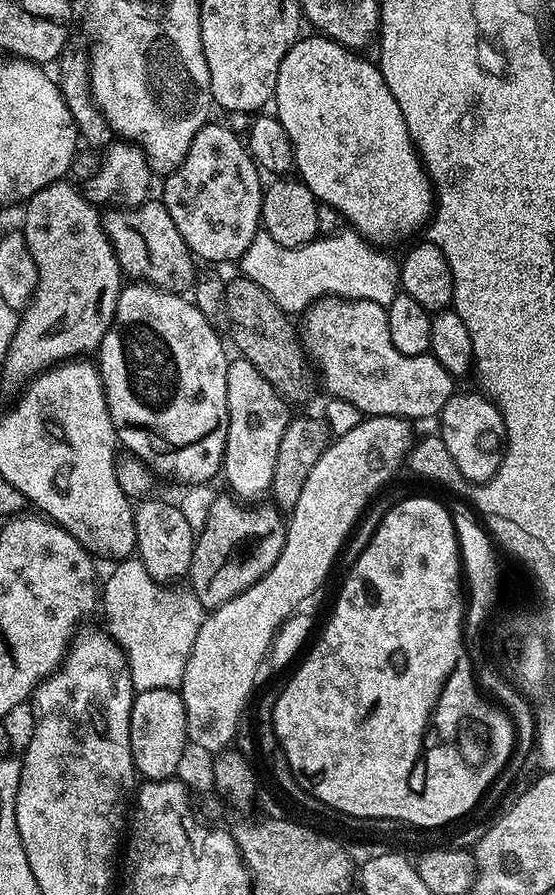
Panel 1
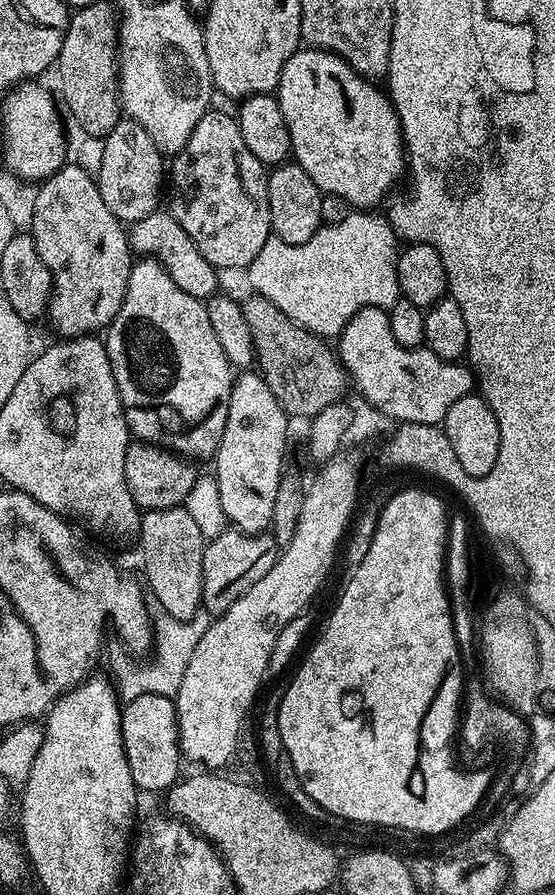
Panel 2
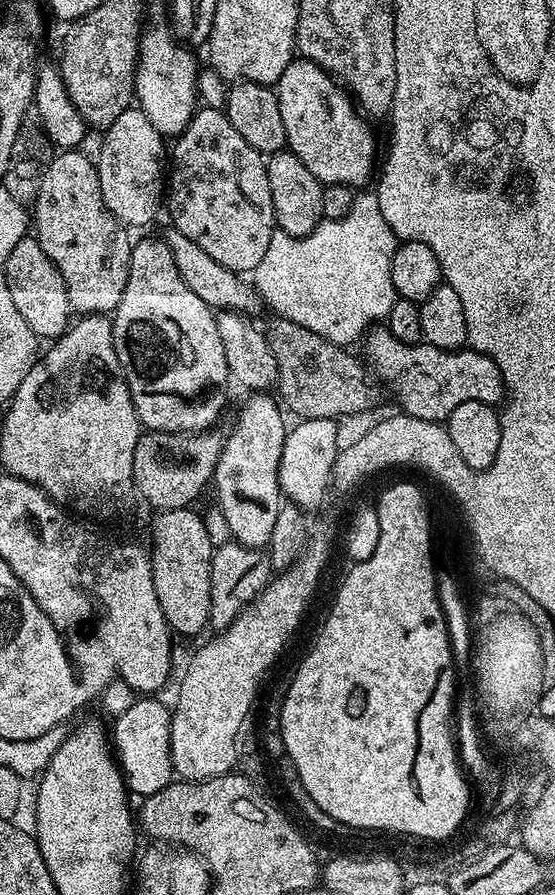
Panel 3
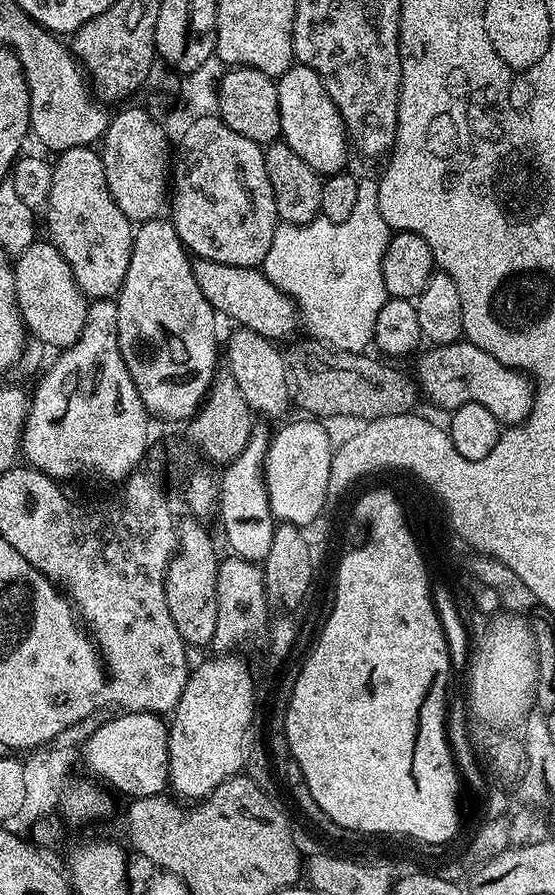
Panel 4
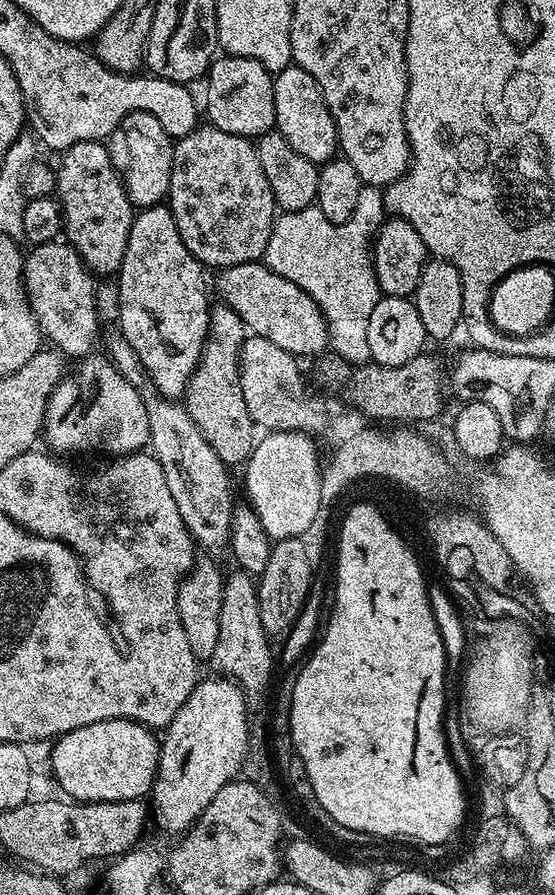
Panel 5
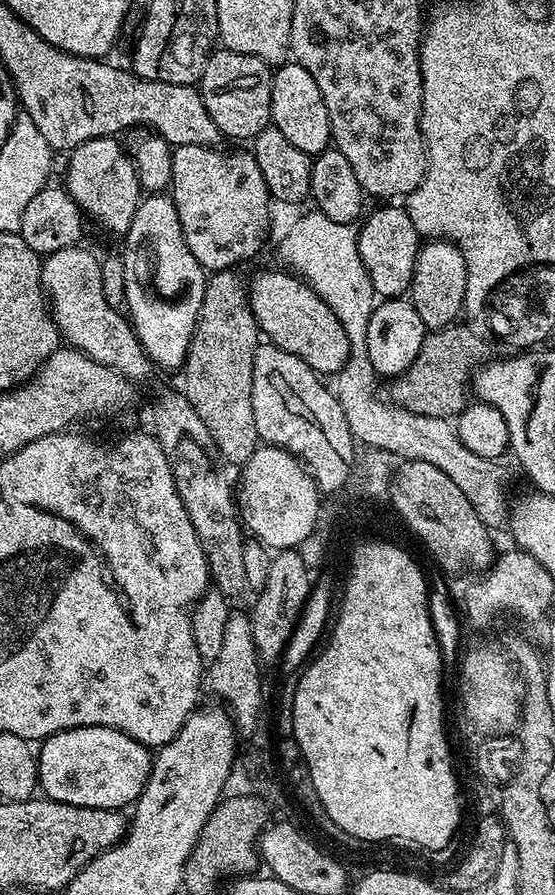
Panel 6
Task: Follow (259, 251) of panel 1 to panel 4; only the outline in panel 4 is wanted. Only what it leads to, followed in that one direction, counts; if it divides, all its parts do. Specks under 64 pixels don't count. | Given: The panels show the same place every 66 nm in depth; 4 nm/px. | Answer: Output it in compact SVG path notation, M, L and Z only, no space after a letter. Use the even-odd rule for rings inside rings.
M375 179L360 180L358 202L354 214L346 222L330 222L320 218L315 221L316 236L284 236L277 234L270 242L270 251L262 265L262 271L282 294L286 294L296 305L299 319L308 327L307 335L343 352L364 352L367 344L373 343L374 322L378 322L378 310L390 299L386 282L382 282L382 258L390 229L382 210L378 210L378 183Z

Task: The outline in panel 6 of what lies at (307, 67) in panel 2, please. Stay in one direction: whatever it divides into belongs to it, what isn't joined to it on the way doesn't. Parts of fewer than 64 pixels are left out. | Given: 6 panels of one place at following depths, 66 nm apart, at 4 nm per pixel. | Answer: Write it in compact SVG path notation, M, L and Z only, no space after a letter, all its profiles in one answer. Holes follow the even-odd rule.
M285 62L272 74L272 124L287 140L307 156L316 157L329 147L332 131L328 125L328 111L320 97L318 82L310 78L310 74L295 62Z

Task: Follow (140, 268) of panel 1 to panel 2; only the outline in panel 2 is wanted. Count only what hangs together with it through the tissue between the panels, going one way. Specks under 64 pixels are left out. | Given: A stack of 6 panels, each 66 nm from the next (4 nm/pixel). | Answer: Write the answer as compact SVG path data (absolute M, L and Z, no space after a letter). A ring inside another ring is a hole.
M157 210L150 213L146 218L131 225L128 232L128 243L133 253L144 258L155 258L159 260L161 266L174 278L174 286L178 290L186 290L194 299L204 302L208 297L217 295L216 276L217 269L213 268L206 258L202 258L198 246L190 242L190 234L178 226L178 222L173 218L172 213L167 210Z

